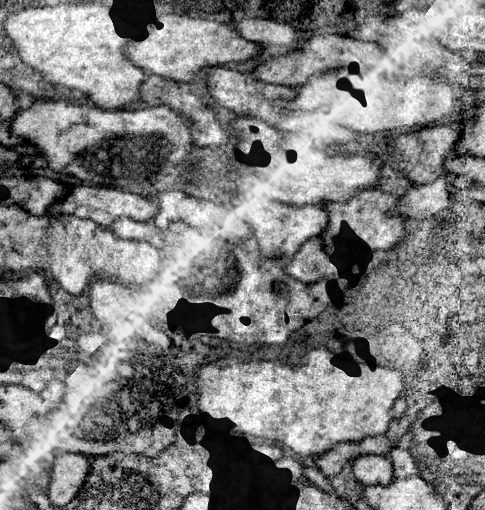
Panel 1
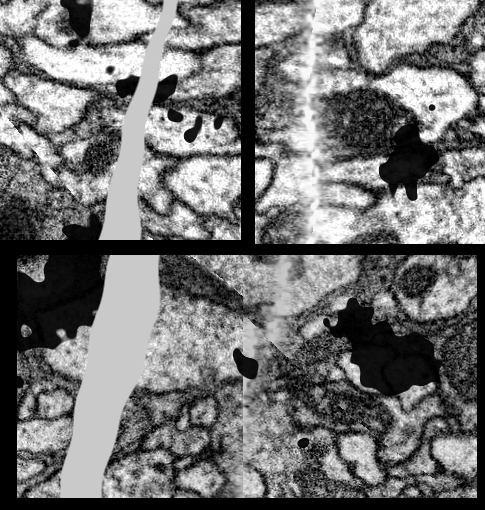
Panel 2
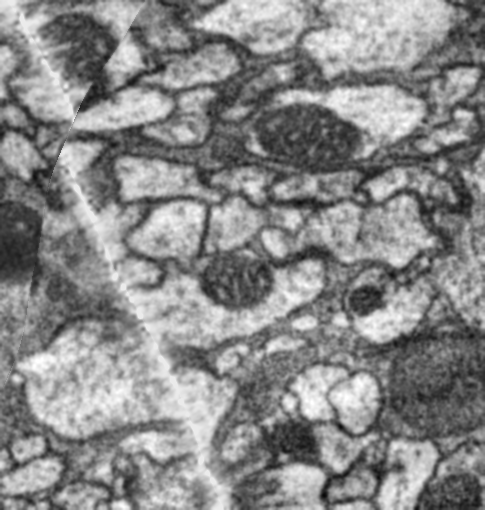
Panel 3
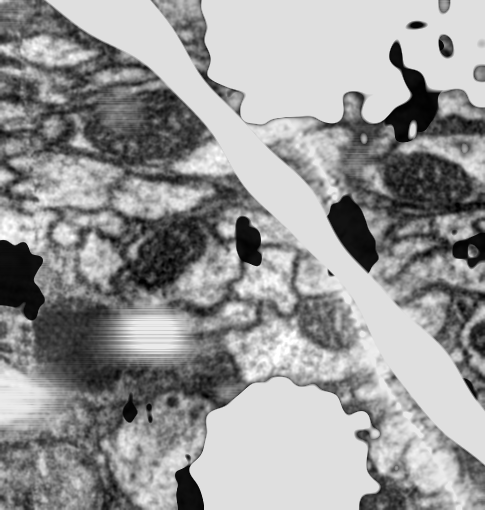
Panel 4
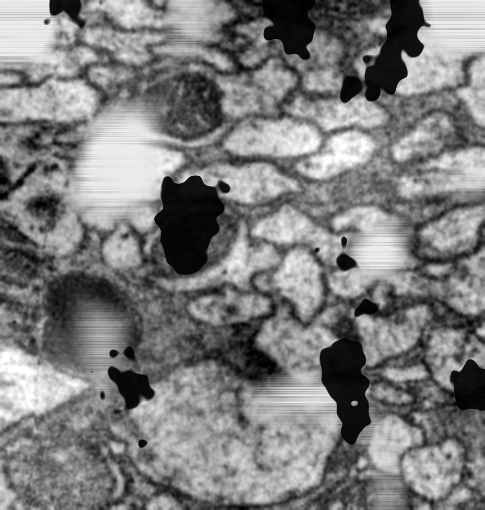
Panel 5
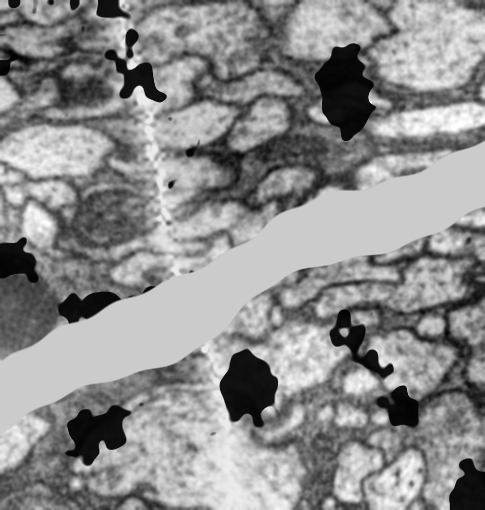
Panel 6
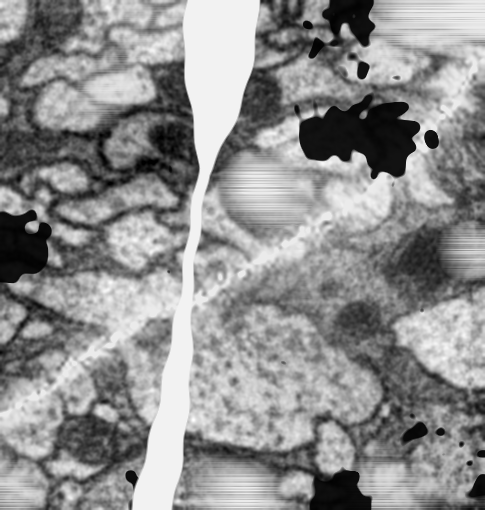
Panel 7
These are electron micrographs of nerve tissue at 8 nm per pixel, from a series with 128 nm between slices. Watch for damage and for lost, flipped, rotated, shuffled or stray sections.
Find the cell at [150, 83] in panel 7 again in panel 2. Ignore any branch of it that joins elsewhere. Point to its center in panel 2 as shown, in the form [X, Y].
[122, 64]

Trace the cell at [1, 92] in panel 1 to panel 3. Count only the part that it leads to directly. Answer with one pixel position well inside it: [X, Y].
[456, 84]

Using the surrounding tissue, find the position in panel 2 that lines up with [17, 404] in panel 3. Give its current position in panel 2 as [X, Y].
[44, 360]

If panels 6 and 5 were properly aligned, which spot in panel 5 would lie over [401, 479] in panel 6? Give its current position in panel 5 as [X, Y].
[441, 469]

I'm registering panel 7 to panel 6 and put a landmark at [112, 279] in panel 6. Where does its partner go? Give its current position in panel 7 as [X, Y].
[309, 255]

